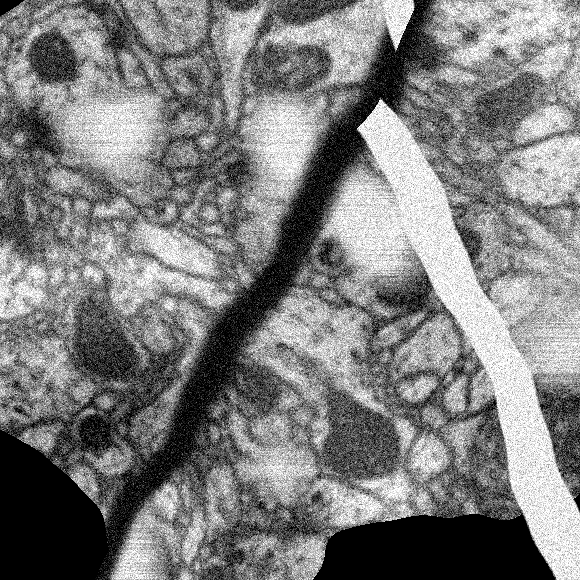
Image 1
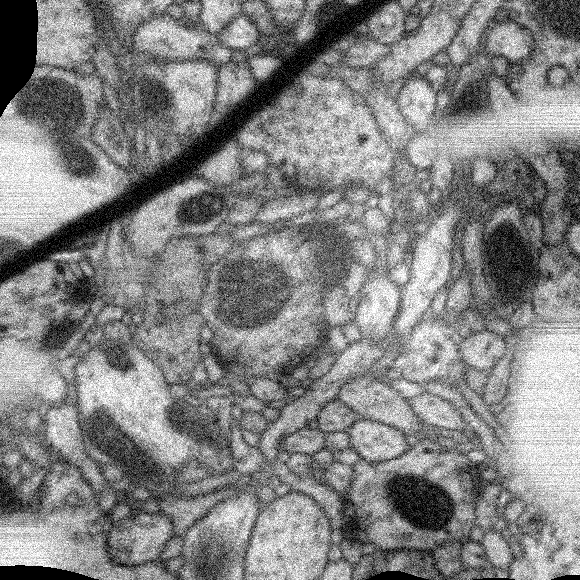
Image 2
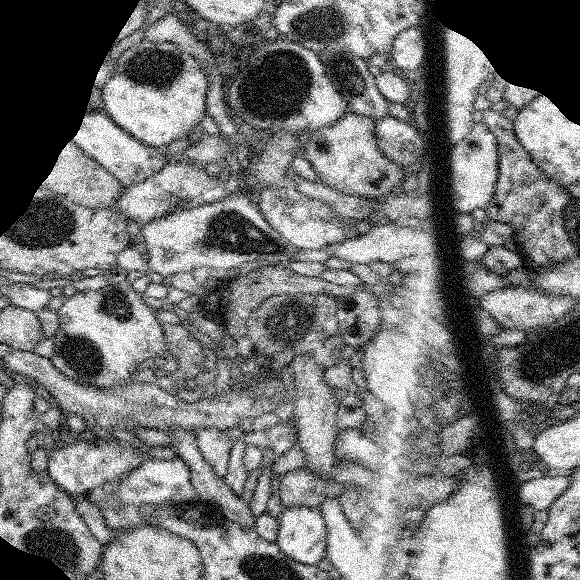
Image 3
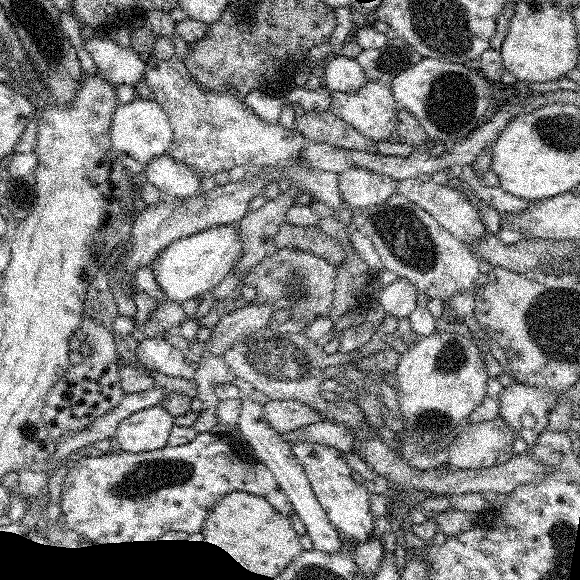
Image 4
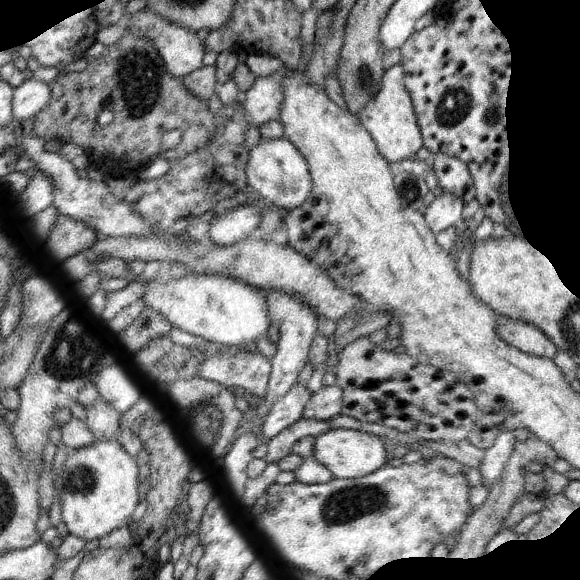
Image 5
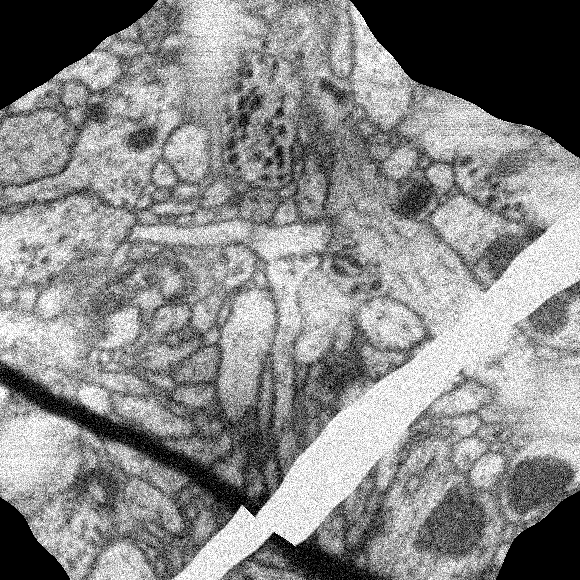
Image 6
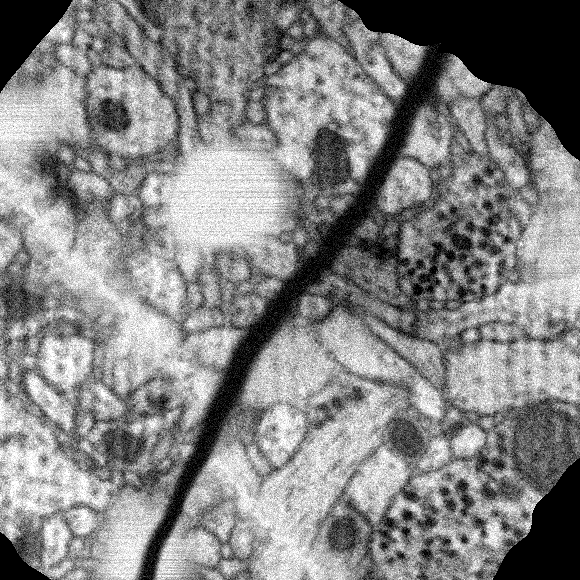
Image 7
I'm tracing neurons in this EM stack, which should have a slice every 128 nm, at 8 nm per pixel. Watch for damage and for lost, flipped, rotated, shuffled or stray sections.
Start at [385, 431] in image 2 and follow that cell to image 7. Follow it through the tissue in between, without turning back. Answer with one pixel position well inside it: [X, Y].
[410, 181]

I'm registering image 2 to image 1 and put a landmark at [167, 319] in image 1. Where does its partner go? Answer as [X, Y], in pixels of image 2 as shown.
[454, 273]

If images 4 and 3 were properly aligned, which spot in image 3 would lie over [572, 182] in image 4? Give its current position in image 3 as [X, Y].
[102, 103]

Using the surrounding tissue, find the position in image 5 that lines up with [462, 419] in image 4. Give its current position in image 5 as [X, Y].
[104, 542]

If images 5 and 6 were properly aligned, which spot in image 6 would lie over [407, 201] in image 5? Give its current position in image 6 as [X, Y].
[408, 200]

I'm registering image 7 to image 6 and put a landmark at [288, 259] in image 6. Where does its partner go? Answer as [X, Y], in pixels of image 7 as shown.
[334, 328]

